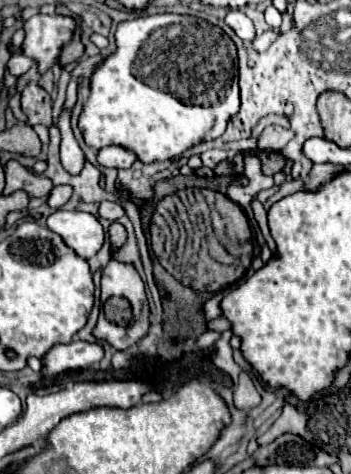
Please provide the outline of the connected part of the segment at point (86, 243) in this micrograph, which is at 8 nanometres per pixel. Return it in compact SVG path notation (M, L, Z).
M58 209L52 215L48 215L48 227L54 233L58 233L66 241L66 245L70 245L84 259L94 257L106 241L98 217L86 211Z

